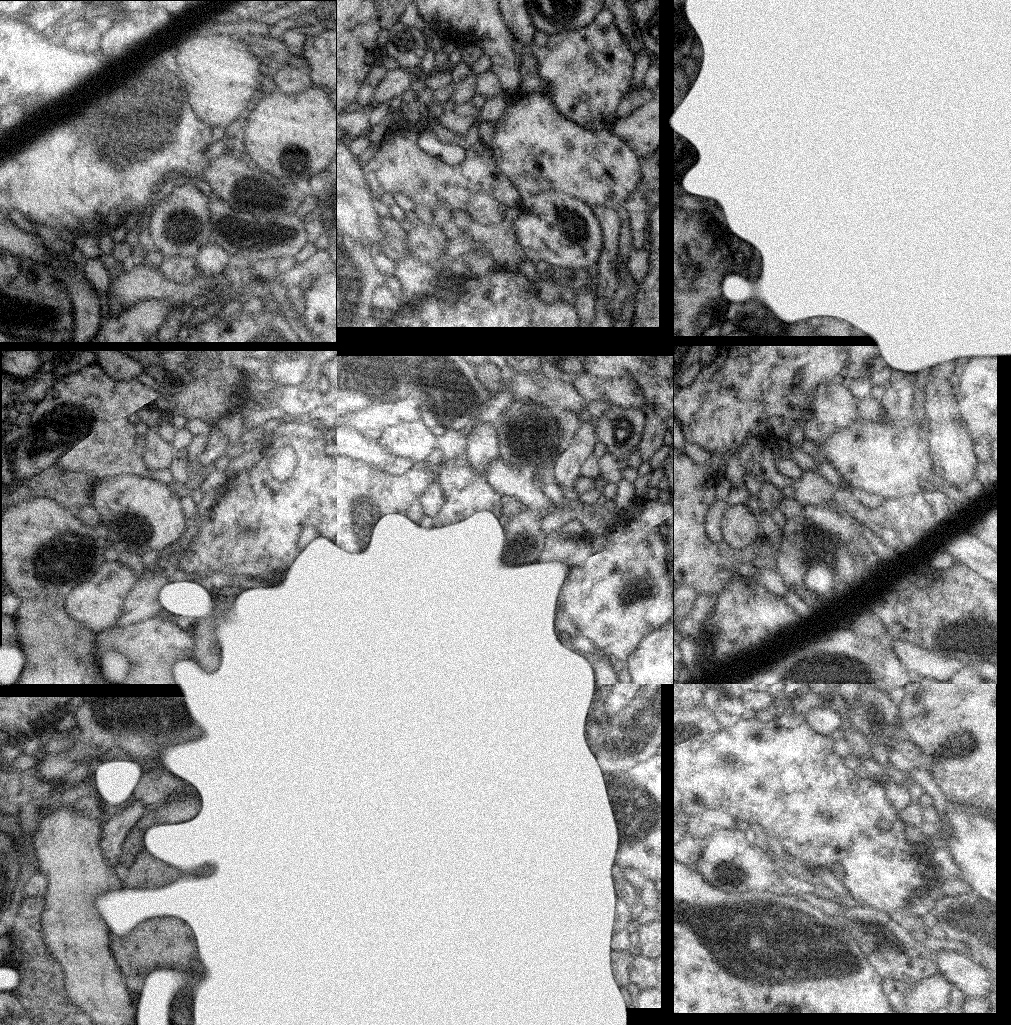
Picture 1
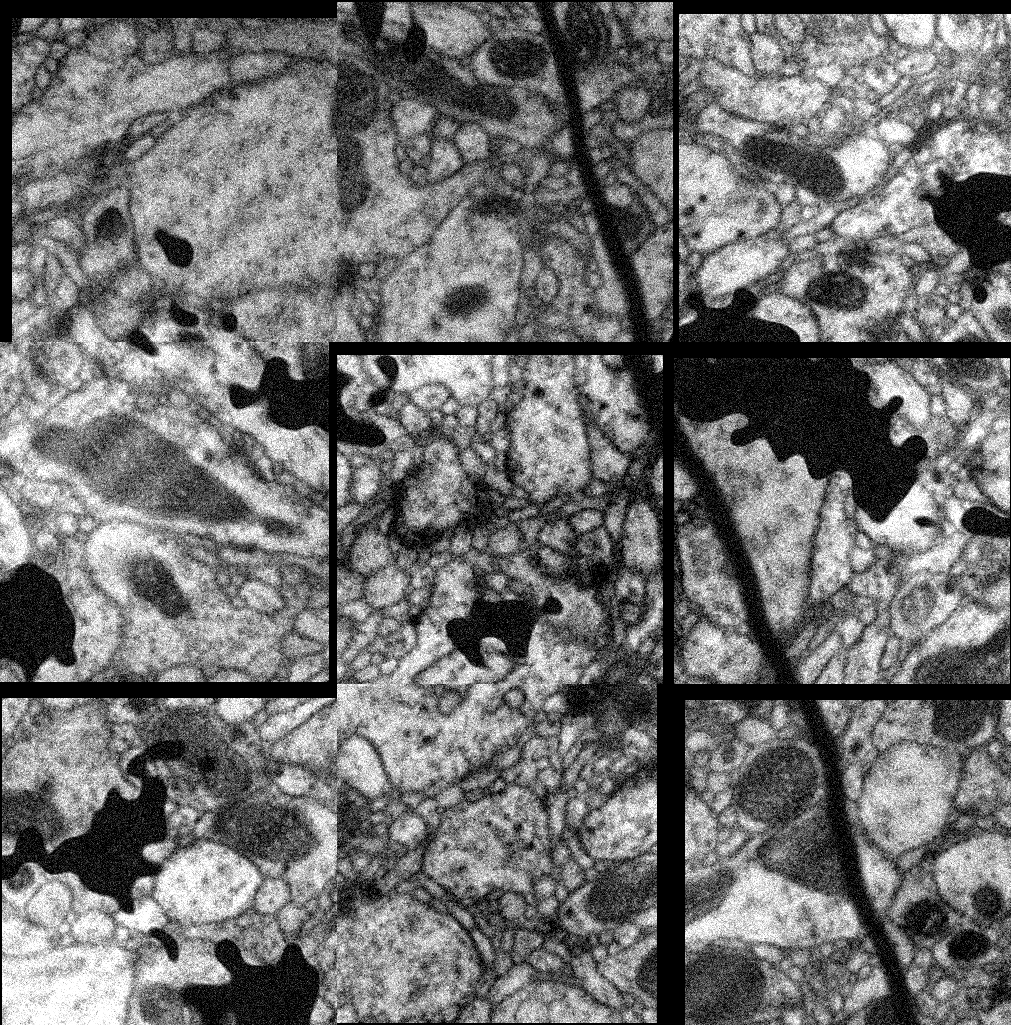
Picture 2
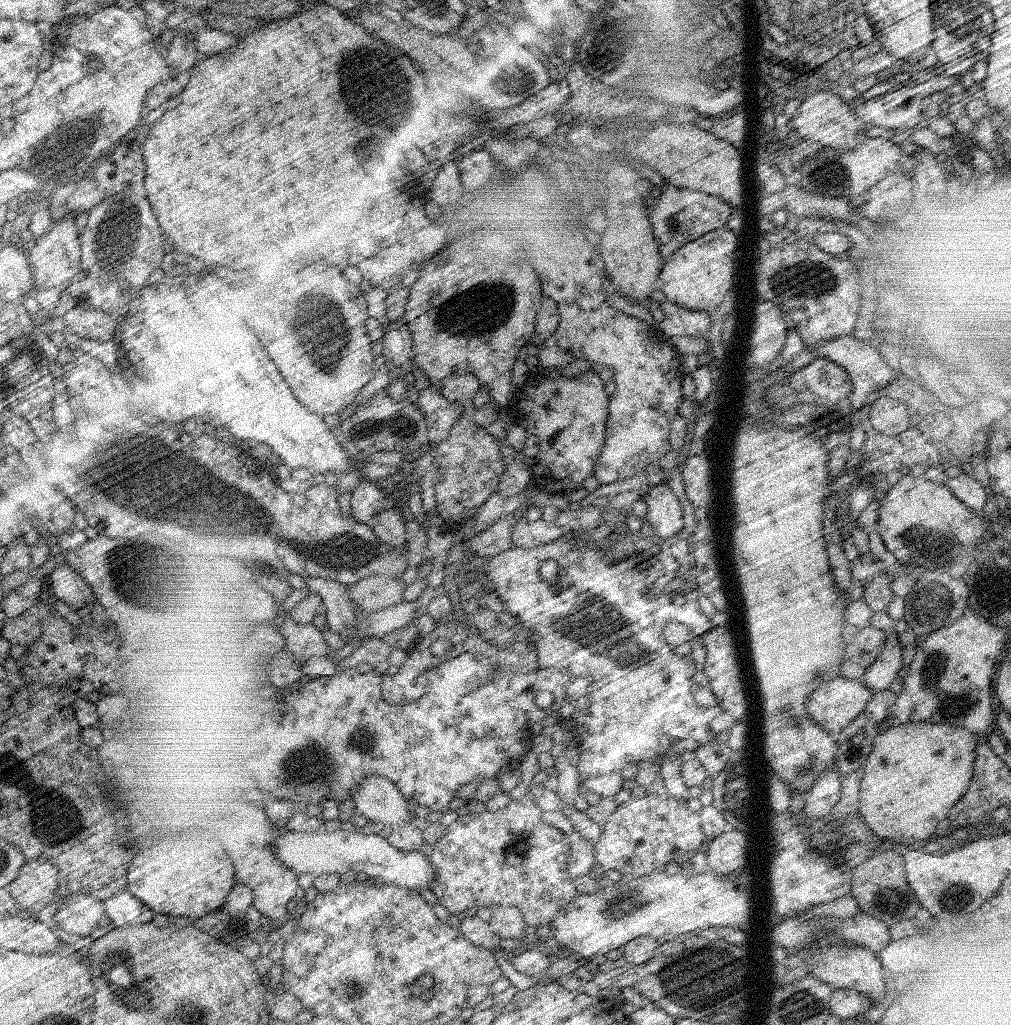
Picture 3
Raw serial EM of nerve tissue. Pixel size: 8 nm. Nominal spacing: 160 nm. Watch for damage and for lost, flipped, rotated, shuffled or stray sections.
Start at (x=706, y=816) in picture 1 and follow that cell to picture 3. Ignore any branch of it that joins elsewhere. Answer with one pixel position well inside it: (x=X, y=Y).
(x=56, y=513)

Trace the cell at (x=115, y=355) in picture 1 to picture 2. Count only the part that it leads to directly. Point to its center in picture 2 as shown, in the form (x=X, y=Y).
(x=767, y=58)

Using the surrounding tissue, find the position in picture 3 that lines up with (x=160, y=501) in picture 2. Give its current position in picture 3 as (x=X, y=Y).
(x=175, y=516)

